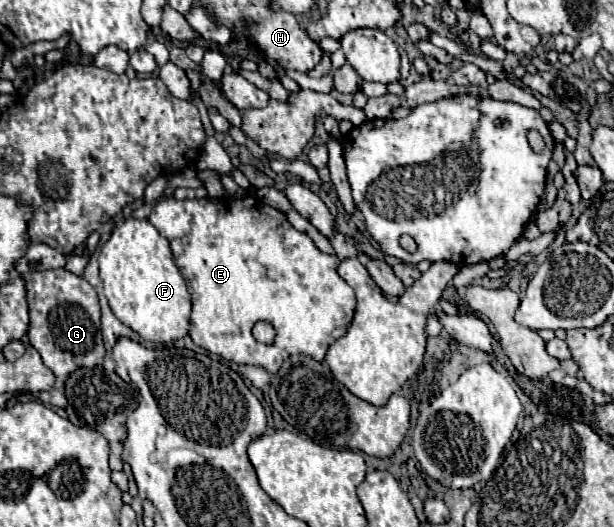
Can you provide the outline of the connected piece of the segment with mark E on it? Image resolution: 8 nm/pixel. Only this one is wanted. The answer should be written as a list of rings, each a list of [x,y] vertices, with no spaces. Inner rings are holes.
[[[246,195],[226,205],[210,203],[208,199],[176,201],[174,197],[166,197],[152,207],[148,221],[170,241],[176,267],[192,295],[190,337],[210,353],[236,365],[260,365],[268,373],[276,373],[282,361],[296,353],[312,355],[316,361],[322,361],[330,343],[348,331],[356,299],[350,285],[336,273],[336,255],[320,253],[306,233],[296,231],[288,223],[282,211],[272,209],[258,197]],[[258,321],[268,321],[276,329],[274,345],[256,343],[252,327]]]

